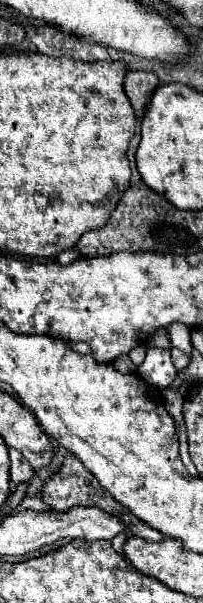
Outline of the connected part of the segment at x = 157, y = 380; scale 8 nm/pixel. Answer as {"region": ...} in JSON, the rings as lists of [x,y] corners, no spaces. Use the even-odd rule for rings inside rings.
{"region":[[[148,346],[144,362],[138,366],[138,376],[158,390],[170,386],[176,380],[176,368],[172,364],[170,350]]]}

